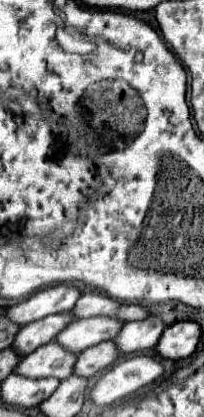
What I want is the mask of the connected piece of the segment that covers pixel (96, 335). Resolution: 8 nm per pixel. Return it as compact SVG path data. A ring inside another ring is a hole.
M85 318L71 322L63 332L57 334L55 340L71 352L83 352L85 348L103 340L113 340L123 324L125 322L119 318Z

